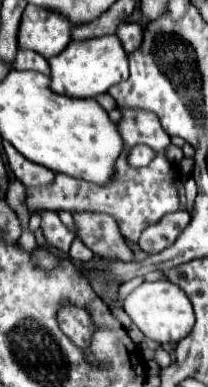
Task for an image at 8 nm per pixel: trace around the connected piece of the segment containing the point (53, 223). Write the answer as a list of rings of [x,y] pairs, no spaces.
[[[43,212],[41,230],[43,230],[43,236],[47,240],[47,246],[51,246],[63,254],[69,252],[69,246],[75,240],[75,236],[73,236],[73,232],[69,232],[63,226],[63,222],[59,220],[59,216],[55,212]]]

